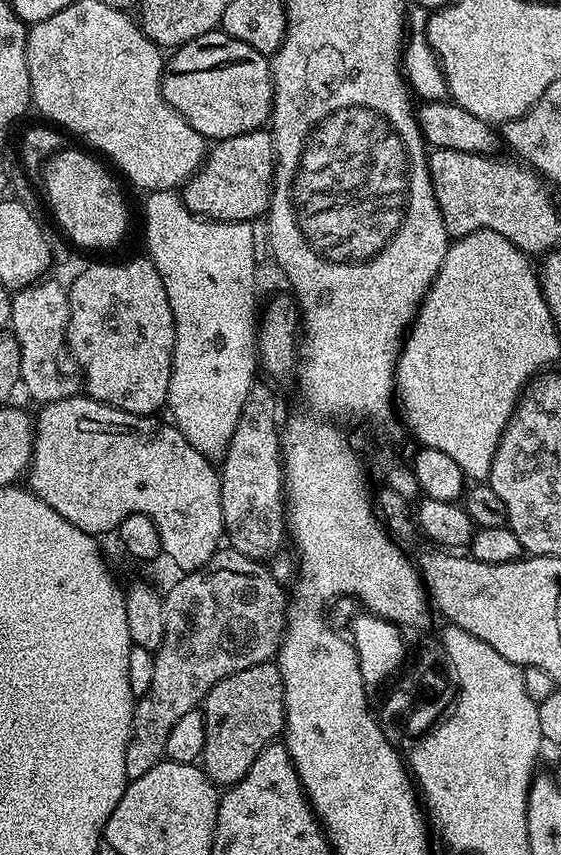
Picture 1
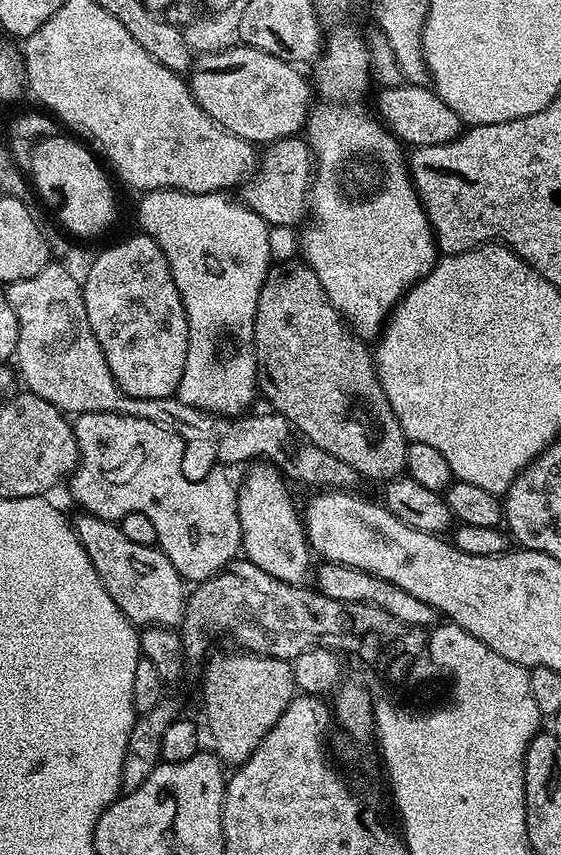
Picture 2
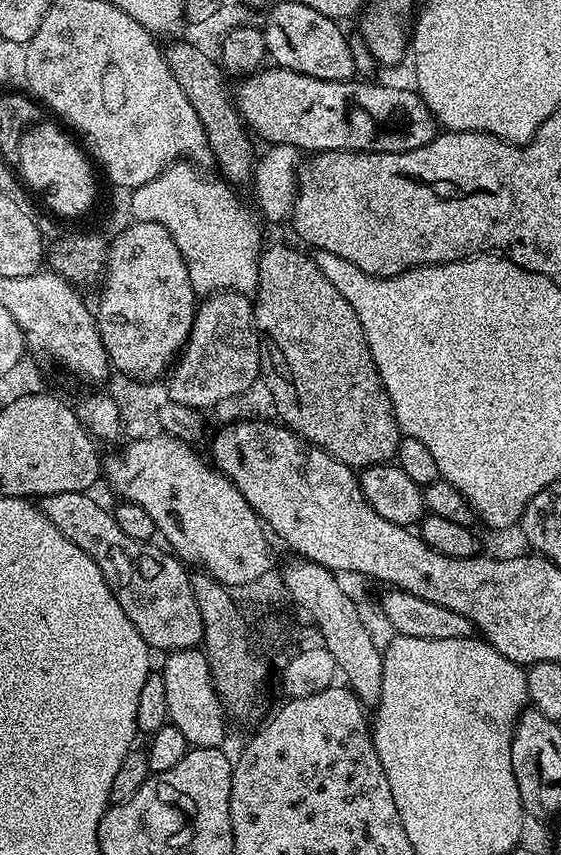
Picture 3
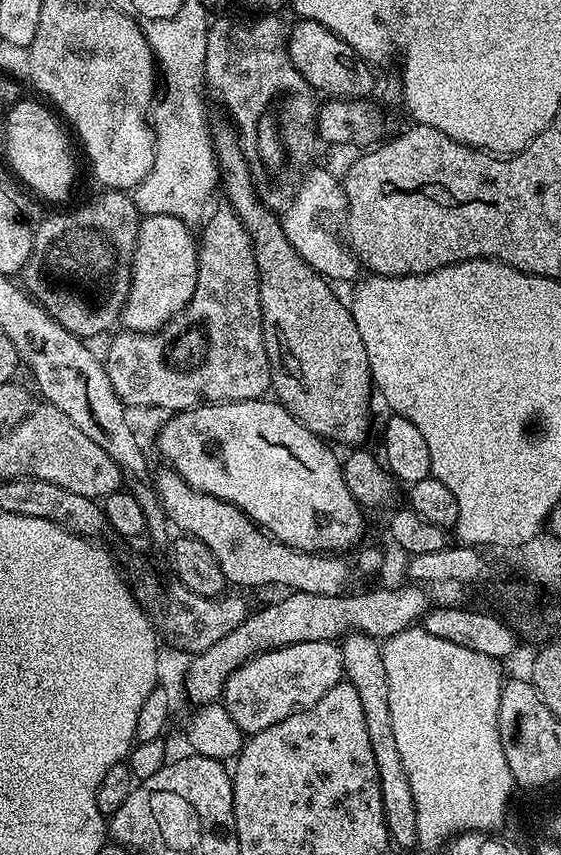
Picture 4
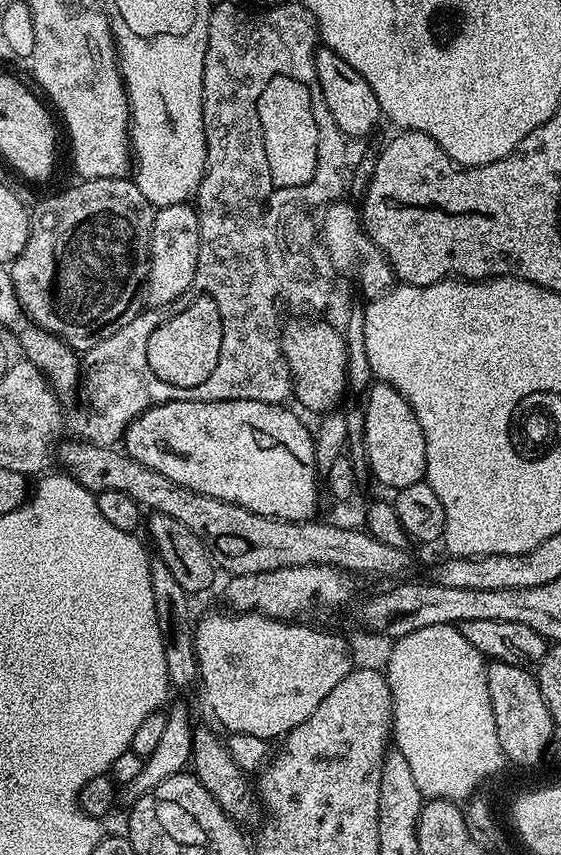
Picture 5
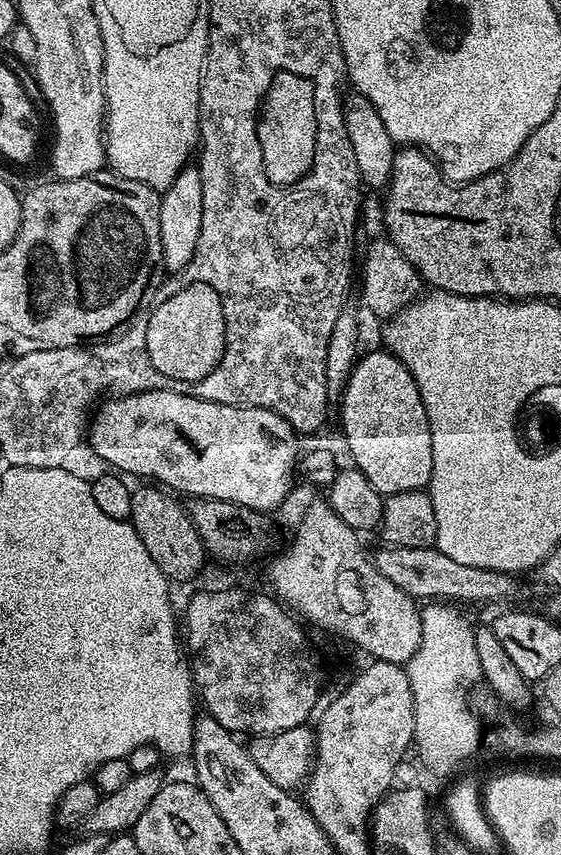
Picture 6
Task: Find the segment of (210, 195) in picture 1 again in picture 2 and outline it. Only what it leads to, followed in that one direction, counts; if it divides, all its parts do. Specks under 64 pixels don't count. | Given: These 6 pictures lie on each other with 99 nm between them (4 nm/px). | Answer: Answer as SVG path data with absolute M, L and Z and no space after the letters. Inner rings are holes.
M300 138L277 140L267 145L265 152L268 153L259 157L258 167L243 185L242 203L270 226L296 224L306 216L306 201L310 196L310 181L314 176L314 157Z

